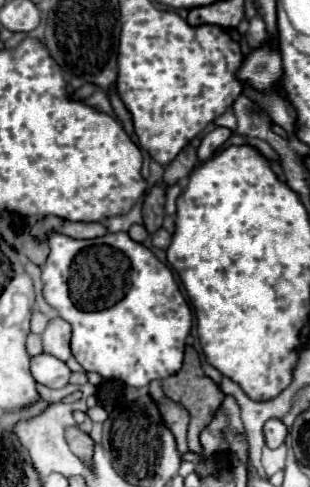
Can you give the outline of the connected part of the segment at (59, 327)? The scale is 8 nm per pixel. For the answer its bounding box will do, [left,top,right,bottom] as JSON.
[43,317,71,361]

